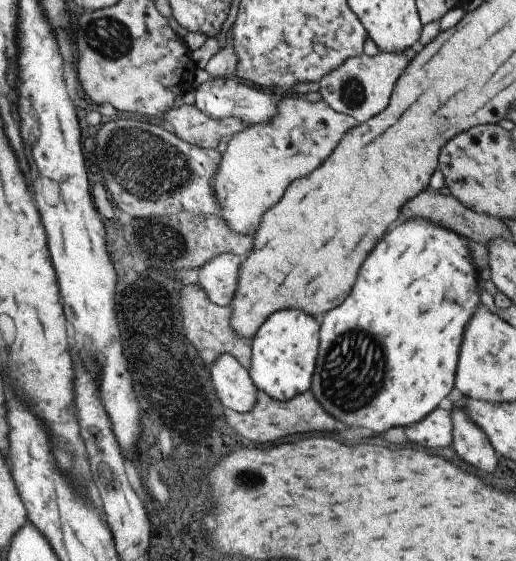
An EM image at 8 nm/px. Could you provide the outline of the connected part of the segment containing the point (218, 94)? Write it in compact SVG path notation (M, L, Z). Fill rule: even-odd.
M210 78L198 88L193 89L195 90L194 105L203 114L215 120L235 117L245 122L245 124L253 126L255 124L265 124L271 118L275 118L275 114L277 114L278 98L274 95L265 94L262 88L257 90L257 88L253 88L249 84L243 84L243 82L235 80L235 78Z

